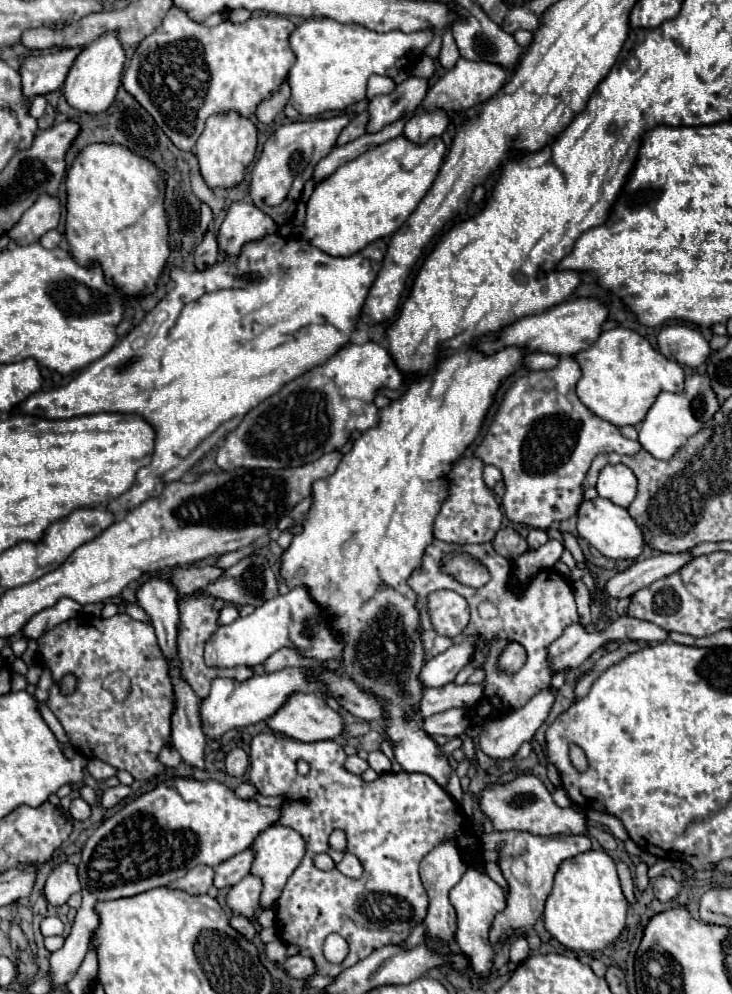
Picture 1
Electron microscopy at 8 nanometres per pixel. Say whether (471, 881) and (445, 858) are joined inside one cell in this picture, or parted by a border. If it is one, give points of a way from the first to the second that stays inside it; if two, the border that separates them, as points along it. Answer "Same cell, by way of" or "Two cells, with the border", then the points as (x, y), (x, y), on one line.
Two cells, with the border (454, 940), (457, 930), (457, 916), (455, 908), (451, 905), (449, 893), (461, 880), (469, 865)

